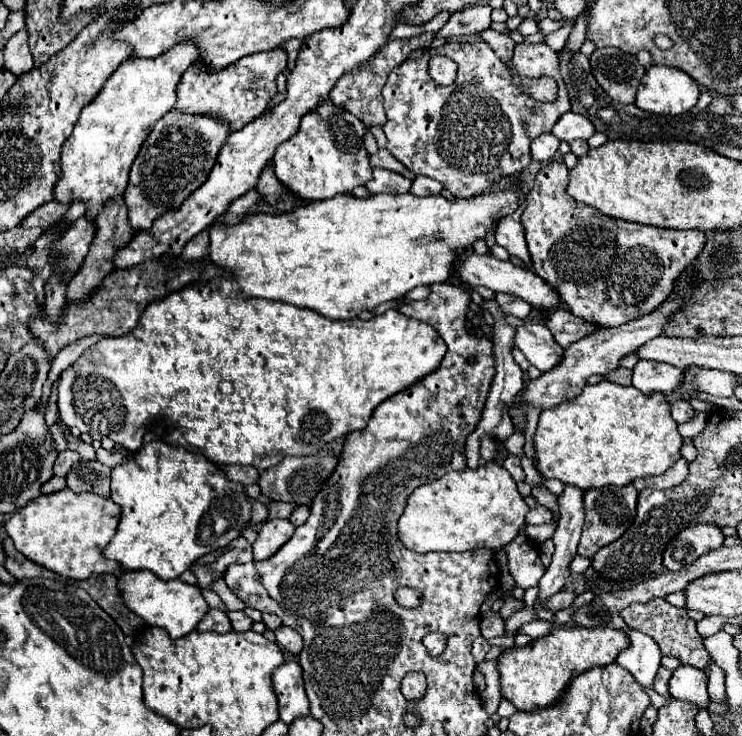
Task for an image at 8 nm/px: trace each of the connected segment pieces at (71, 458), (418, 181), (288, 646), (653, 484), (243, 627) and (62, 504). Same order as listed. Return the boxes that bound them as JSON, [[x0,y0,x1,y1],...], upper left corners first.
[[55,449,79,477],[409,177,443,197],[275,625,303,655],[633,457,687,491],[227,611,253,631],[5,489,121,581]]

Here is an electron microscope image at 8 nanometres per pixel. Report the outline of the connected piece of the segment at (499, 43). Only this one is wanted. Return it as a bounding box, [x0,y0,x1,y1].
[477,29,515,64]

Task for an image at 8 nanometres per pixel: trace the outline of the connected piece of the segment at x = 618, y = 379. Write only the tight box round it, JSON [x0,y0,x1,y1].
[605,367,631,385]

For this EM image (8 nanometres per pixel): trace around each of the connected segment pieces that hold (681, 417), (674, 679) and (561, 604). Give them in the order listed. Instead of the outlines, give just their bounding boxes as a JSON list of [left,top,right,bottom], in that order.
[[671,401,695,423],[669,665,709,711],[547,589,575,611]]

